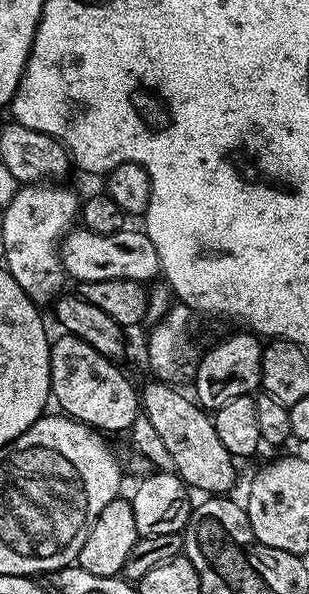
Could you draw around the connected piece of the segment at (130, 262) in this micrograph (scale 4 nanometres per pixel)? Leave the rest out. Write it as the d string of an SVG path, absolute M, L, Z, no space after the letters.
M73 228L65 234L60 247L63 270L70 278L92 284L99 280L131 280L149 284L153 277L161 274L159 256L155 244L151 244L148 233L123 228L114 234L100 234L84 228Z

